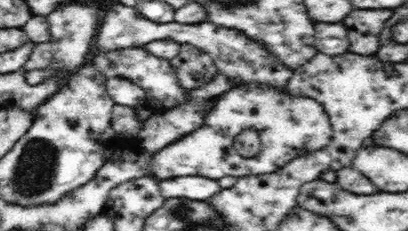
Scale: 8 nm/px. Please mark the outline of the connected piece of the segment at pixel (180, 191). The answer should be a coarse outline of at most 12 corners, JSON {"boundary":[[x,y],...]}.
{"boundary":[[203,176],[159,181],[163,197],[207,201],[221,191]]}

